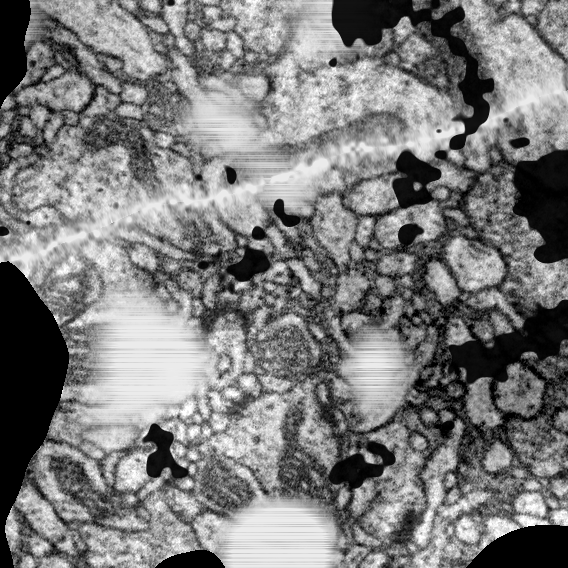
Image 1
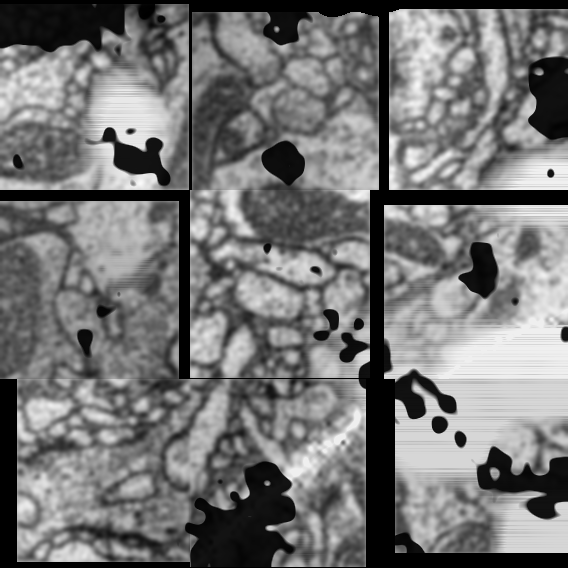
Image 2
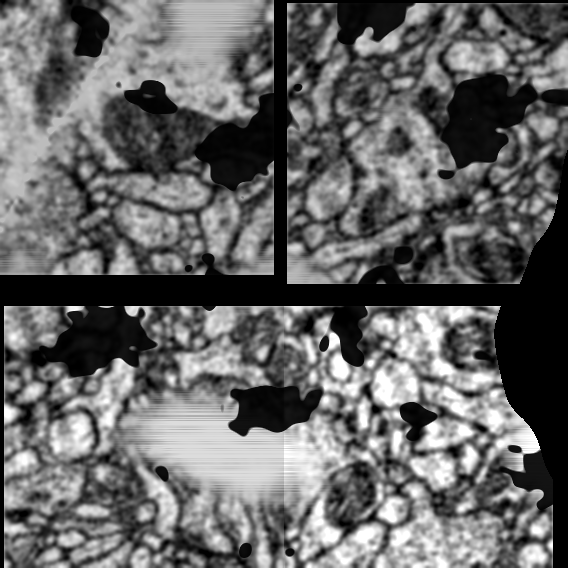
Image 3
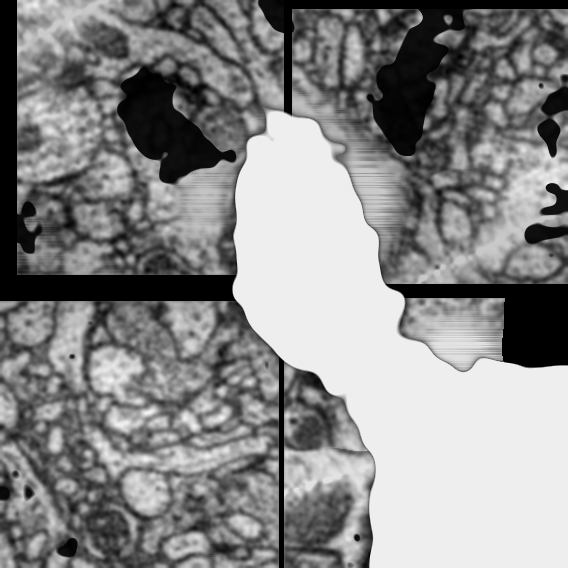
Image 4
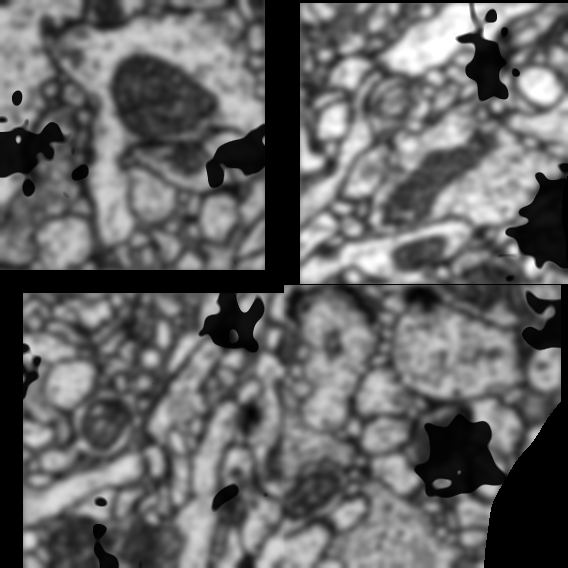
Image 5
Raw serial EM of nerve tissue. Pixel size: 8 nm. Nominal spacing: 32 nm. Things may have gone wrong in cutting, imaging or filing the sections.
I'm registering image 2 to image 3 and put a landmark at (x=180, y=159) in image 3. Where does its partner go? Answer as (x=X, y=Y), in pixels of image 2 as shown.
(x=310, y=237)

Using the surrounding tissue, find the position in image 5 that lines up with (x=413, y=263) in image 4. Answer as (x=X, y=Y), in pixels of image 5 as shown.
(x=374, y=160)

